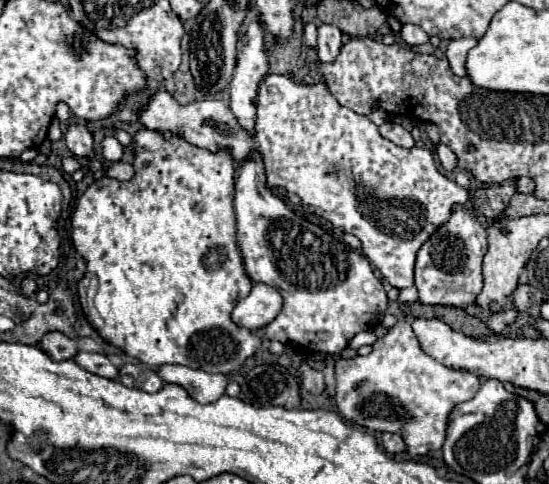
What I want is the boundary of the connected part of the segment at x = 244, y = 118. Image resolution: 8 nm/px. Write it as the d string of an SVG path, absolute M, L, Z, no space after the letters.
M248 20L244 24L240 42L238 42L238 62L236 62L236 70L234 70L234 78L230 82L230 108L234 112L234 116L238 118L240 126L246 128L248 132L252 132L254 128L254 120L256 120L256 92L258 92L258 84L262 82L262 78L268 74L268 50L264 46L264 26L258 20Z

